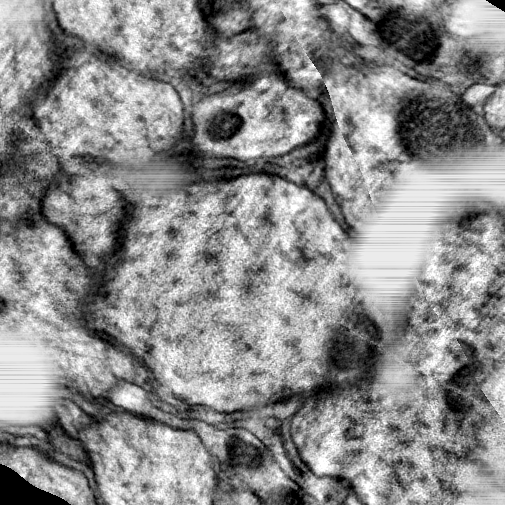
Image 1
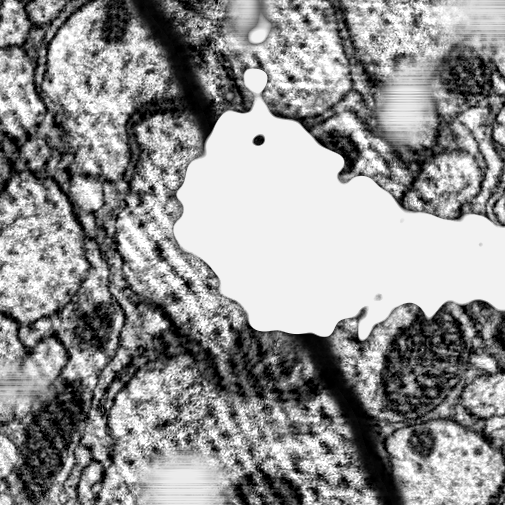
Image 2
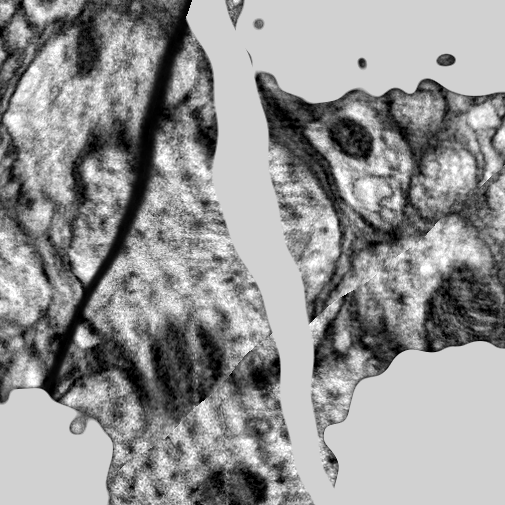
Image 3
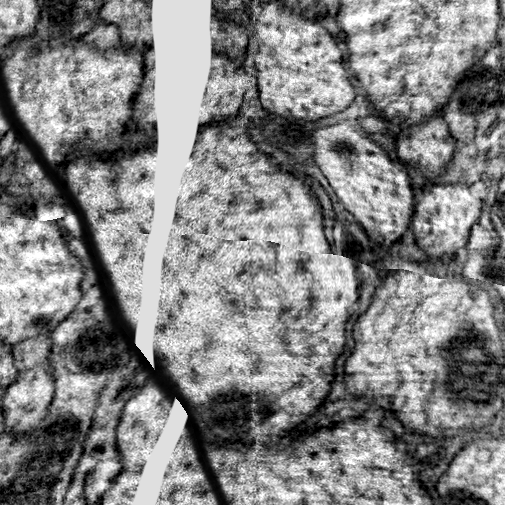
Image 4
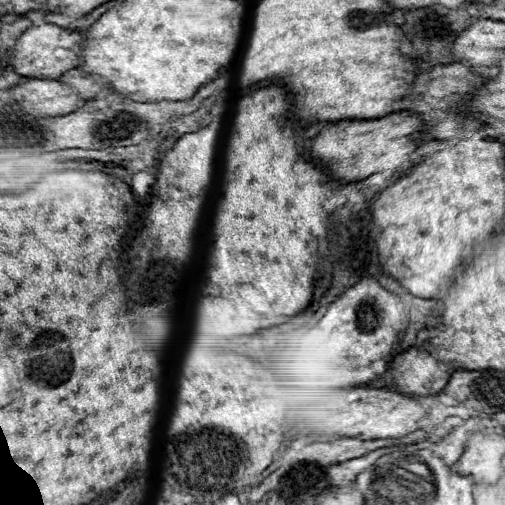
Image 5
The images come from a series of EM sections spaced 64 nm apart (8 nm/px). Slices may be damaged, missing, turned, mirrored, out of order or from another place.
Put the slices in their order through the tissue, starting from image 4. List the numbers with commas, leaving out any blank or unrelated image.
4, 5, 1, 2, 3

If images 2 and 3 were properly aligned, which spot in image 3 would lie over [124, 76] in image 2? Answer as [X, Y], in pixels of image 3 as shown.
[84, 113]

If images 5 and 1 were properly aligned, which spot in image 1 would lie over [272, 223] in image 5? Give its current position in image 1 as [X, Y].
[202, 236]

